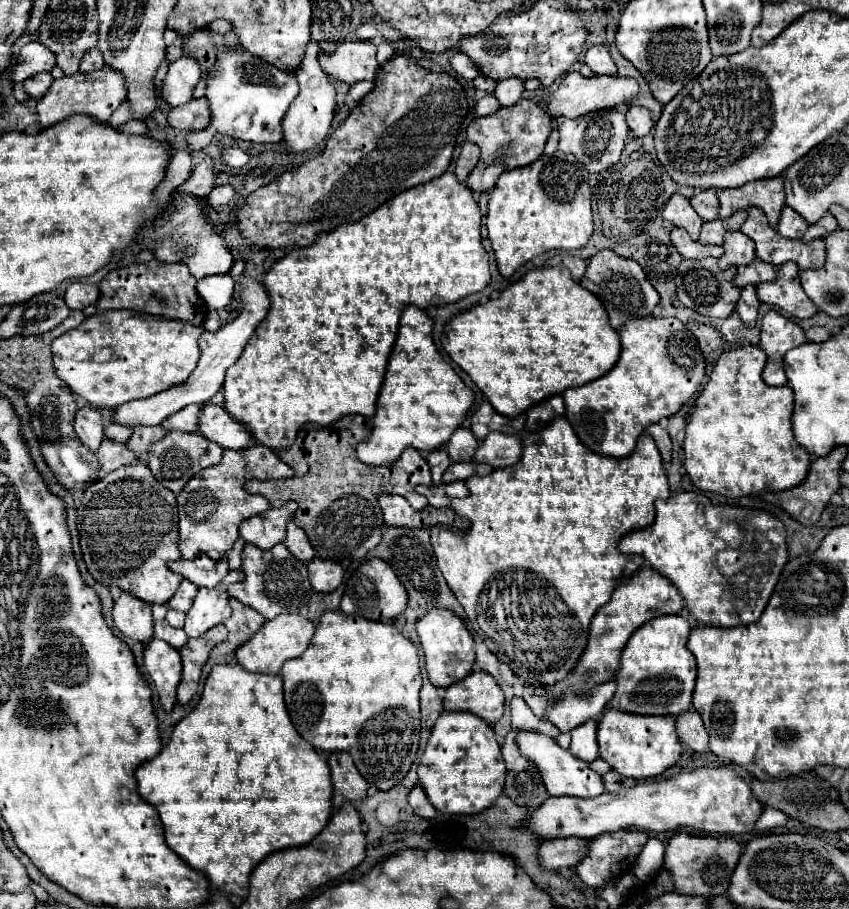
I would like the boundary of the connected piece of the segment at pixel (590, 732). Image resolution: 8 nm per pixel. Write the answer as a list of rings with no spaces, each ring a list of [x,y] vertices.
[[[586,721],[580,725],[580,729],[572,731],[572,743],[570,743],[570,753],[582,761],[594,761],[598,759],[598,741],[596,741],[596,725],[594,721]]]

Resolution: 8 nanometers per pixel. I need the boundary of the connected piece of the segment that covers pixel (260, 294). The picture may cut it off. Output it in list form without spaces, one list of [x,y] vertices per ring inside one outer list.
[[[242,277],[240,279],[240,301],[242,301],[242,309],[240,315],[232,321],[222,325],[222,329],[210,333],[204,331],[198,339],[200,343],[200,361],[196,365],[196,369],[192,371],[192,375],[188,377],[186,383],[178,385],[178,387],[170,387],[162,393],[156,393],[154,397],[146,397],[146,399],[136,399],[136,401],[128,401],[124,405],[118,405],[112,413],[112,421],[124,427],[136,427],[136,425],[160,425],[166,417],[170,417],[172,413],[192,405],[192,403],[206,403],[210,401],[224,383],[224,375],[226,369],[230,365],[234,365],[238,361],[238,357],[242,355],[248,339],[254,335],[256,327],[260,325],[260,321],[266,317],[268,309],[270,309],[270,299],[266,293],[266,287],[262,283],[262,279],[252,279],[252,277]]]

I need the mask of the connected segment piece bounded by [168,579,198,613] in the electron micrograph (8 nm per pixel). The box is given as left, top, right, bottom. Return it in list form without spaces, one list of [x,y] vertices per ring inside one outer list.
[[[182,581],[180,583],[180,587],[178,587],[178,591],[172,595],[172,599],[170,599],[170,603],[168,603],[168,609],[178,609],[178,611],[188,611],[190,607],[192,607],[192,601],[194,601],[194,597],[196,597],[196,591],[198,589],[194,589],[194,585],[190,585],[190,581]]]

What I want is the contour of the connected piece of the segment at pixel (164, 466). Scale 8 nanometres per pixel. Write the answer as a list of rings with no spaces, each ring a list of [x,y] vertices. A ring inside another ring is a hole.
[[[166,433],[166,437],[150,447],[148,467],[154,473],[156,481],[162,483],[166,489],[180,493],[184,485],[202,469],[208,469],[212,465],[218,465],[222,461],[224,449],[220,445],[214,445],[212,441],[206,441],[204,437],[198,437],[198,433]]]

